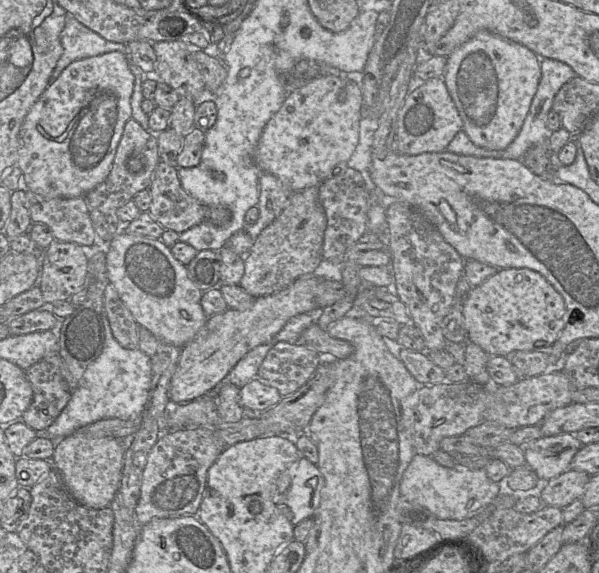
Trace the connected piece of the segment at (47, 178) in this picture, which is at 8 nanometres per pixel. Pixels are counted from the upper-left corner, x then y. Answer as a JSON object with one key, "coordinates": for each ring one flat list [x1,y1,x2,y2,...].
{"coordinates":[[112,51,94,57,79,59,70,63,61,72,57,80,52,81,45,89,25,117,19,134,19,150,16,165,22,171,22,187,24,189,45,198,75,198,84,196,107,178,113,165,116,150,124,131,124,126,127,121,132,118,131,96,133,93,135,75,130,70,129,64,130,61,127,54,122,51]]}

